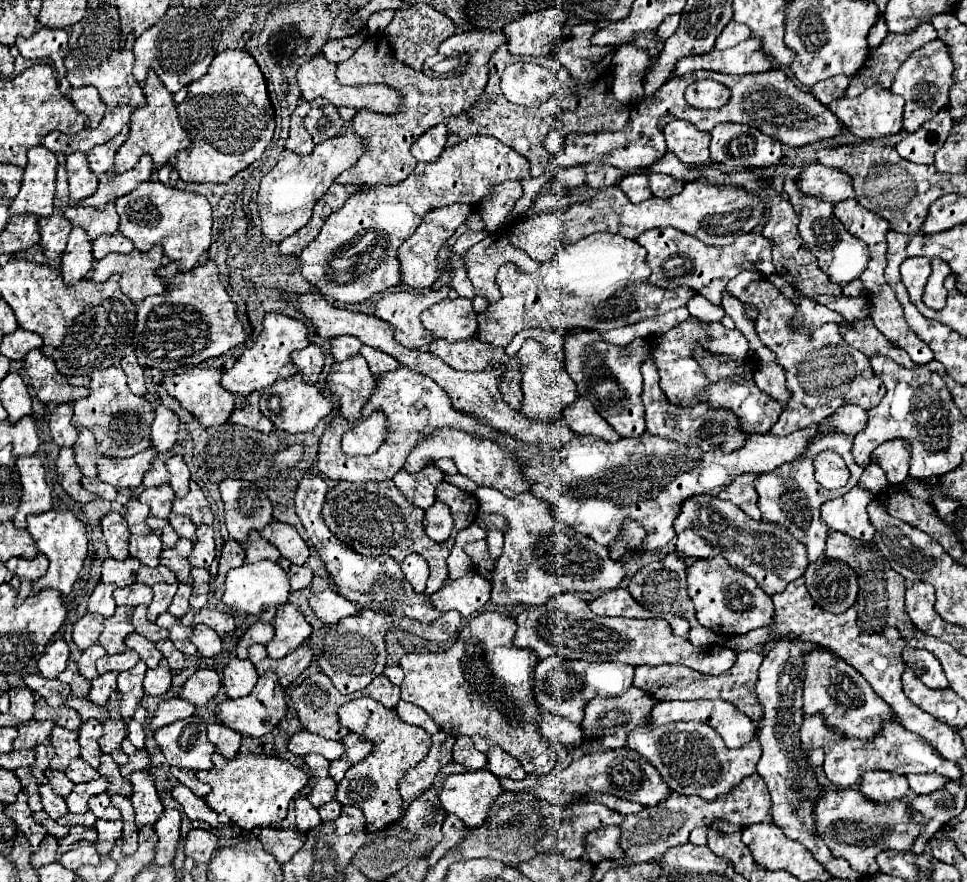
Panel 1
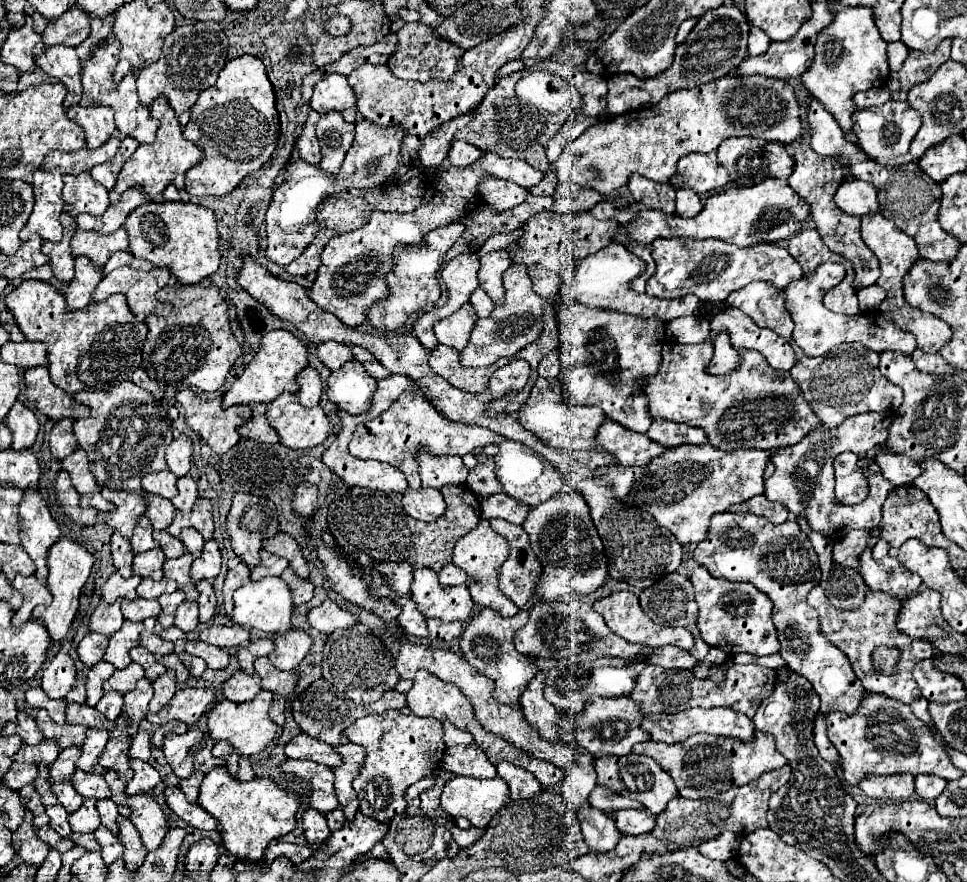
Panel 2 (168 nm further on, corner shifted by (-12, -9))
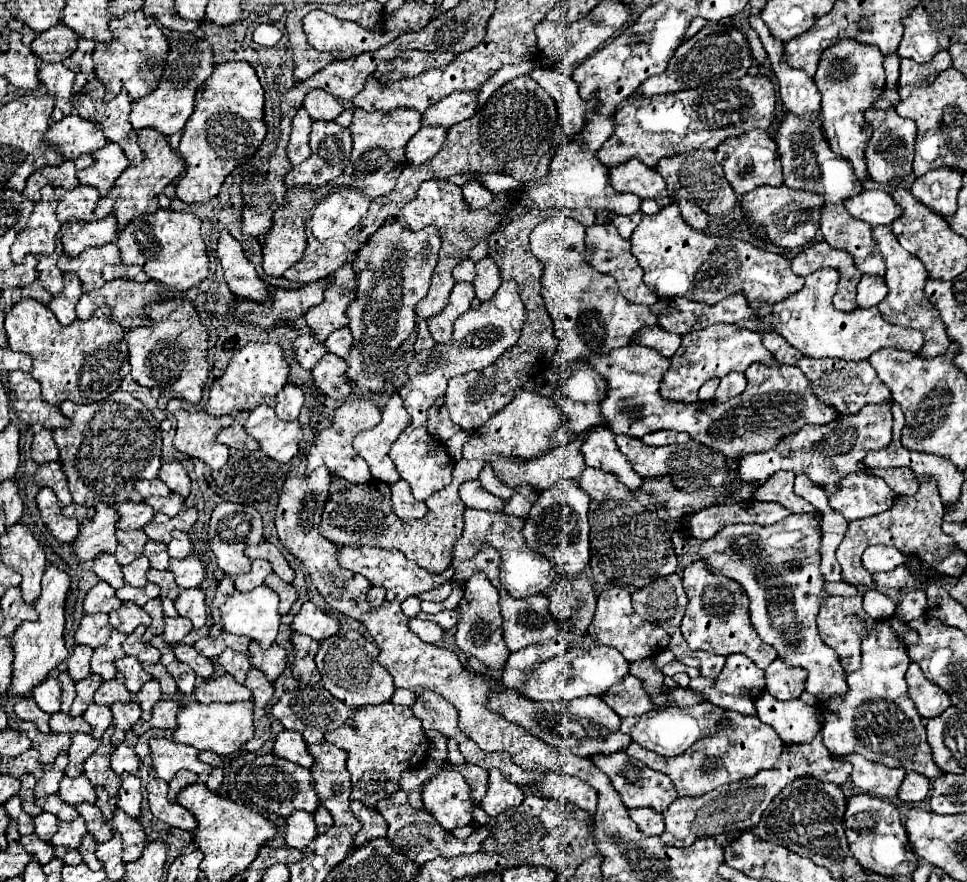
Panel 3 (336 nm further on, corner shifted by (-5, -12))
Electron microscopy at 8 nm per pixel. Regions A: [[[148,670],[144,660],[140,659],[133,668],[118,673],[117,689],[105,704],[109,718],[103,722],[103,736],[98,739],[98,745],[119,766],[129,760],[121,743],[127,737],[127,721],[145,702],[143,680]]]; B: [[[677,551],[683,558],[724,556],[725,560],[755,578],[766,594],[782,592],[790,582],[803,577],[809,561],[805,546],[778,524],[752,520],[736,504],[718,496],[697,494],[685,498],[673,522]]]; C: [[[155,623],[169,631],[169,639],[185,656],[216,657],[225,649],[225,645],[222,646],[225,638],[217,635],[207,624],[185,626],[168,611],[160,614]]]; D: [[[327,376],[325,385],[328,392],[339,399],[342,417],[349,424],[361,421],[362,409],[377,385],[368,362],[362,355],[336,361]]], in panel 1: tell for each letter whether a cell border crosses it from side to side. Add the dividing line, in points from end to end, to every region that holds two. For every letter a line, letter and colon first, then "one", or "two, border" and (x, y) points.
A: two, border (117, 688), (120, 695), (119, 714), (126, 721)
B: one
C: two, border (193, 627), (189, 639), (195, 646), (198, 654)
D: one

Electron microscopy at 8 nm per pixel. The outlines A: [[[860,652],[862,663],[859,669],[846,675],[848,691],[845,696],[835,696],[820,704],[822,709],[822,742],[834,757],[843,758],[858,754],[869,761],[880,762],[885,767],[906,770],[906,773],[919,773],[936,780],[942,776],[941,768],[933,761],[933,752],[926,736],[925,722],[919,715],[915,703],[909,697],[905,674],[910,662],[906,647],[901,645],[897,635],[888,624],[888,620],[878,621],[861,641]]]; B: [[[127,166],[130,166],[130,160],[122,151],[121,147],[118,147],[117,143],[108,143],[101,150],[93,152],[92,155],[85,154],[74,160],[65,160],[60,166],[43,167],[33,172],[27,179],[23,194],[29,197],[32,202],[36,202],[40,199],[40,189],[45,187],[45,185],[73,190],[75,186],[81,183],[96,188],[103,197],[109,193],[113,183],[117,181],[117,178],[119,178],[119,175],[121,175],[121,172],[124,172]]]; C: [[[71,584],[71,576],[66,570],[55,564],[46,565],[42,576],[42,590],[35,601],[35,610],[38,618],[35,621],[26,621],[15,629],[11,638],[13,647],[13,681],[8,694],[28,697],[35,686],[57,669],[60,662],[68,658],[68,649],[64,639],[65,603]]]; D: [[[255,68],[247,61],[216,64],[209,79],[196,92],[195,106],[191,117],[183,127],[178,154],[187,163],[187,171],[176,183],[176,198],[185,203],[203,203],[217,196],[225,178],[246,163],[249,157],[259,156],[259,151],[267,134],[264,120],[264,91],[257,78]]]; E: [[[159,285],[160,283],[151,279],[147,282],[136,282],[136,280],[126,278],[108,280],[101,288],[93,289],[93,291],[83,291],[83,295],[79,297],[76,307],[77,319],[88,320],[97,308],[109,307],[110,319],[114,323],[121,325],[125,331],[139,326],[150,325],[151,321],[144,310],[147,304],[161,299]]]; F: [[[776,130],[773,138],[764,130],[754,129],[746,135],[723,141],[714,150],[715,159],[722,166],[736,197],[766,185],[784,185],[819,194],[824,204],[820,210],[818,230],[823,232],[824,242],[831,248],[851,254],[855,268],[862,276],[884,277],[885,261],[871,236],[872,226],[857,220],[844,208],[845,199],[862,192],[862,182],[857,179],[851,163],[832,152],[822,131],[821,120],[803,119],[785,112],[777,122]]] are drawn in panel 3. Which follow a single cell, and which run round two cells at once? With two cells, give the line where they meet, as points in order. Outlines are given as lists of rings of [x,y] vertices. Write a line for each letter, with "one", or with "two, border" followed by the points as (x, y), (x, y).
A: one
B: two, border (92, 155), (93, 162), (76, 175), (80, 182)
C: one
D: one
E: one
F: two, border (774, 138), (781, 165), (783, 184)

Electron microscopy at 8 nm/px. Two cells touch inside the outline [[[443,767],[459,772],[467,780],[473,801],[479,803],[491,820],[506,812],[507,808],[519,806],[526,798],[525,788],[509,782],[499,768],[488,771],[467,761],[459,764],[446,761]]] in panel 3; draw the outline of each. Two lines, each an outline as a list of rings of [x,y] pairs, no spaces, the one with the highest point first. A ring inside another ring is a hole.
[[[446,761],[443,767],[452,769],[454,772],[459,772],[459,774],[467,780],[472,789],[473,801],[482,801],[487,789],[489,789],[488,770],[478,767],[475,764],[470,764],[470,762],[467,761],[459,764],[452,764]]]
[[[493,768],[488,771],[489,774],[489,789],[478,802],[479,805],[490,816],[491,820],[501,815],[501,812],[506,812],[507,808],[519,806],[525,800],[526,795],[524,787],[509,782],[502,776],[499,768]]]

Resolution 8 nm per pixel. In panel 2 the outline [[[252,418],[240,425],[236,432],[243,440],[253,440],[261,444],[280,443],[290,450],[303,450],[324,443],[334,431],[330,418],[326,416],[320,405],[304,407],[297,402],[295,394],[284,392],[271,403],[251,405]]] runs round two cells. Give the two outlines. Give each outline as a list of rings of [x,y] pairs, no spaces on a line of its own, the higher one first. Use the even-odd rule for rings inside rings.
[[[284,392],[265,406],[266,419],[276,431],[279,443],[290,450],[321,445],[334,431],[330,418],[319,404],[304,407],[293,393]]]
[[[265,404],[251,405],[252,418],[247,423],[240,425],[236,432],[243,440],[253,440],[261,444],[276,444],[279,442],[276,431],[270,427],[265,416]]]

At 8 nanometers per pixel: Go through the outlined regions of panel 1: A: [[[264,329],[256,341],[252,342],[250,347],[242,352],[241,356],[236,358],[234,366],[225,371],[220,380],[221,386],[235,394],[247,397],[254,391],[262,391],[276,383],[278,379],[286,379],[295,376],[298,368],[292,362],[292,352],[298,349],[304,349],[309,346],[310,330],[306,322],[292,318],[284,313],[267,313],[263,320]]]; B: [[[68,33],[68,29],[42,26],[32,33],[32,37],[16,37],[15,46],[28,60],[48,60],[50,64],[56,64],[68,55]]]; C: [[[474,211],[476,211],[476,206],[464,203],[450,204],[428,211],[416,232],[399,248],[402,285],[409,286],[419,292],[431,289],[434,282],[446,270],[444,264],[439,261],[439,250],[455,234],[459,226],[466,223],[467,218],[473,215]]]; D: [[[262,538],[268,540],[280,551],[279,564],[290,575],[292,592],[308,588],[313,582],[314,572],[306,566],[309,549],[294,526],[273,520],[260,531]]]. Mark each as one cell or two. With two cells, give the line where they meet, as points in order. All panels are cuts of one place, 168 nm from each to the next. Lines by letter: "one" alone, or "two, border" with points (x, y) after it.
A: one
B: one
C: one
D: two, border (281, 557), (283, 556), (298, 565), (305, 563)

